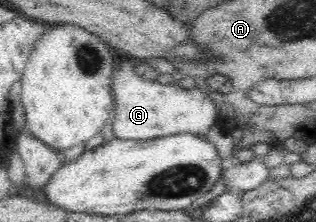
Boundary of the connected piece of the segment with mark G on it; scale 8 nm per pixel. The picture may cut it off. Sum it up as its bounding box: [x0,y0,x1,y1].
[110,61,219,139]

